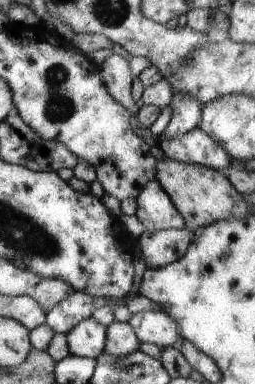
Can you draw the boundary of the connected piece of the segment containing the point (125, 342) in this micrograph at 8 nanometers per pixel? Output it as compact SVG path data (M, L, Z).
M112 322L106 327L104 353L111 358L122 358L136 352L140 344L129 322Z

